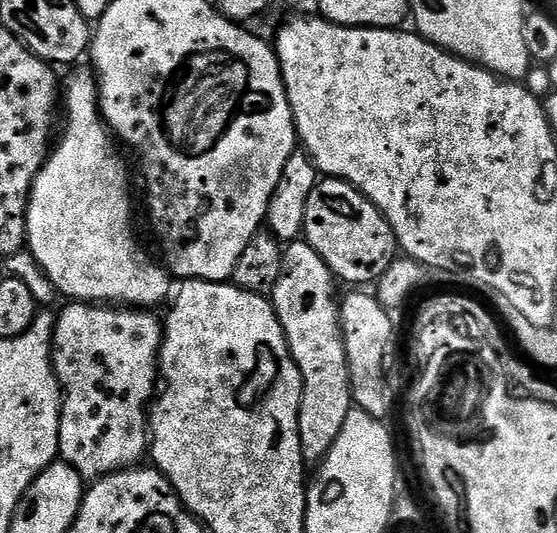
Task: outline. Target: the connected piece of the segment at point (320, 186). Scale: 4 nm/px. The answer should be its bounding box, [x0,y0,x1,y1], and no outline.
[303,179,398,286]

